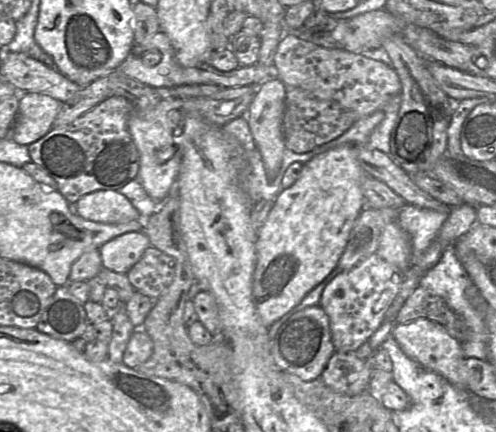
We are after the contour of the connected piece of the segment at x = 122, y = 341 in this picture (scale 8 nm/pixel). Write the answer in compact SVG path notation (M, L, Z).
M123 303L117 309L111 311L113 311L110 313L113 332L108 343L107 360L113 363L122 363L127 344L136 328L131 323Z

